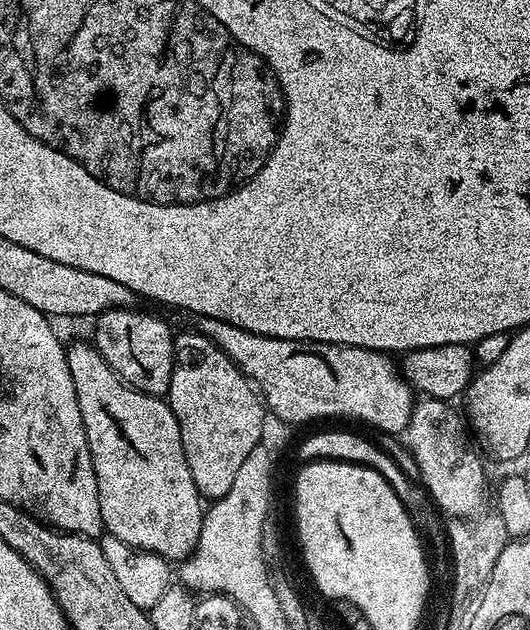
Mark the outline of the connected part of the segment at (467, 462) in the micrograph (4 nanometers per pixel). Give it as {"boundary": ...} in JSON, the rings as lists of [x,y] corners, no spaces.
{"boundary":[[[422,398],[413,408],[403,438],[421,474],[420,486],[435,504],[436,510],[453,515],[449,517],[477,517],[485,507],[485,467],[481,464],[483,455],[471,434],[466,416],[453,406],[452,402],[443,399]]]}

